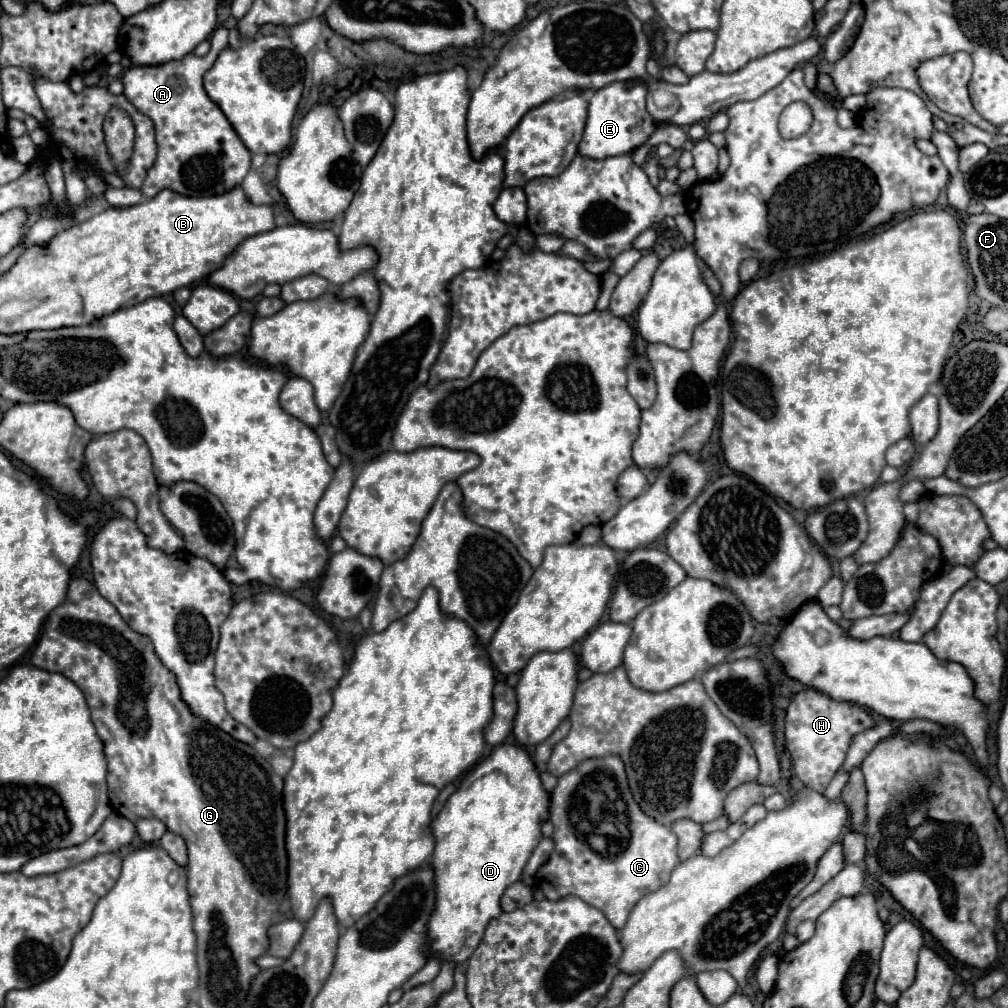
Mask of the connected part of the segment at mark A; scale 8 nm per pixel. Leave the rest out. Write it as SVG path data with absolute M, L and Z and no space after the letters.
M228 28L214 30L206 56L186 54L182 60L160 66L132 66L122 76L126 98L142 114L150 116L156 126L158 156L140 188L148 198L154 198L164 188L190 196L188 186L212 186L212 194L224 194L240 186L250 172L250 150L242 144L224 112L208 98L202 86L204 72L214 64L218 52L228 46L228 34Z

